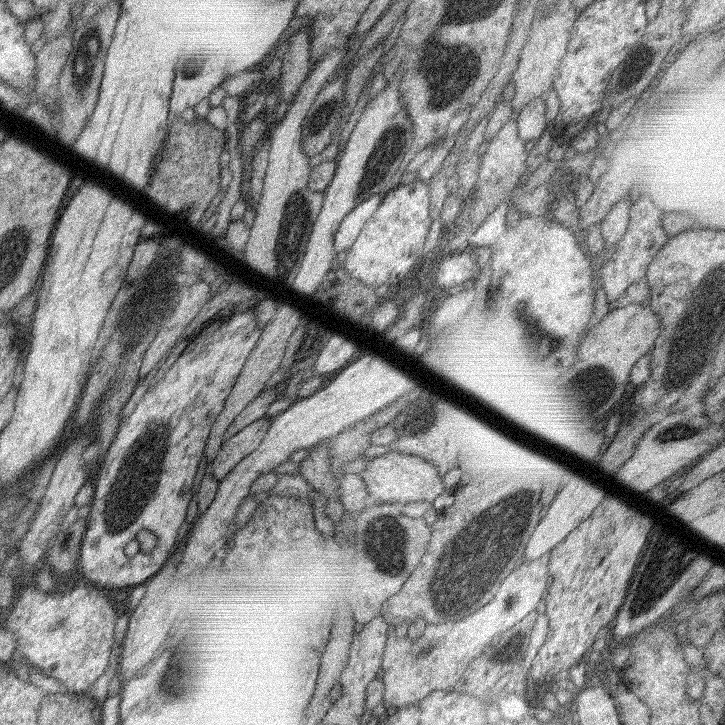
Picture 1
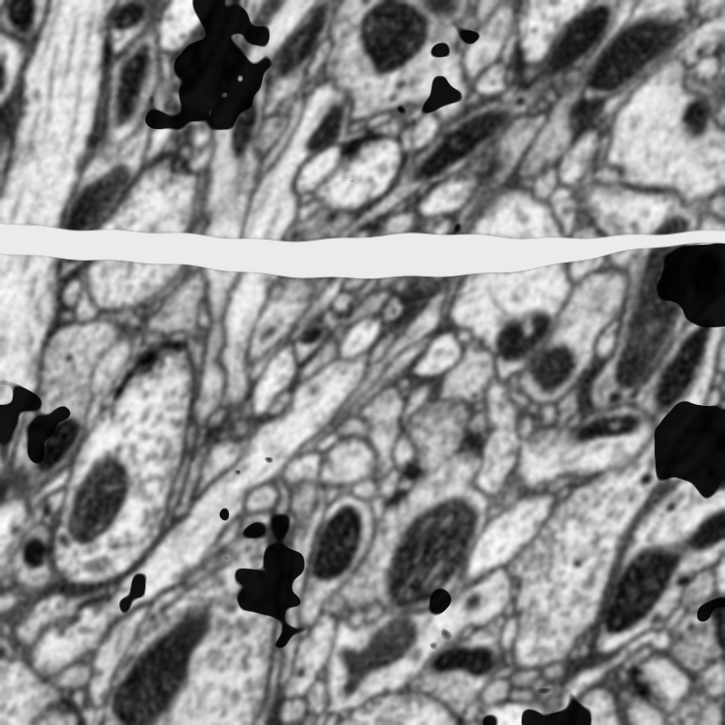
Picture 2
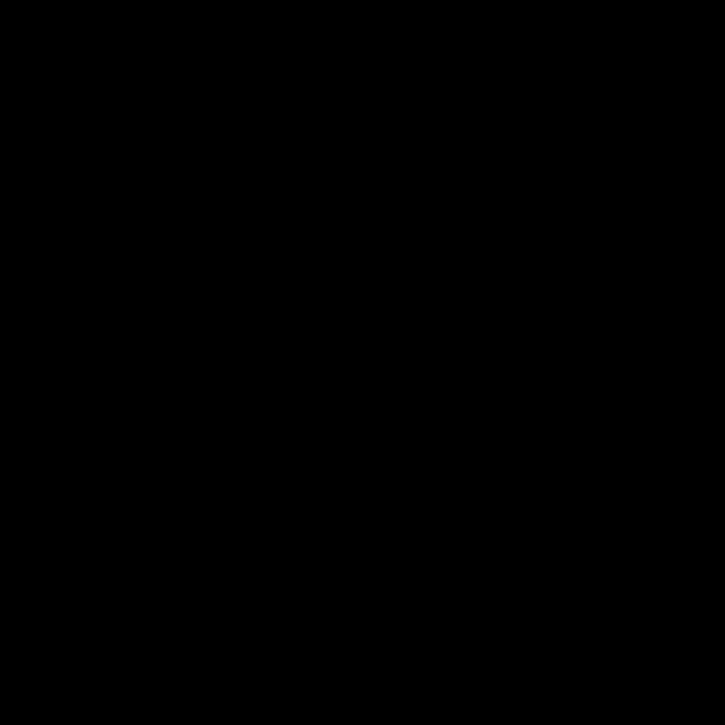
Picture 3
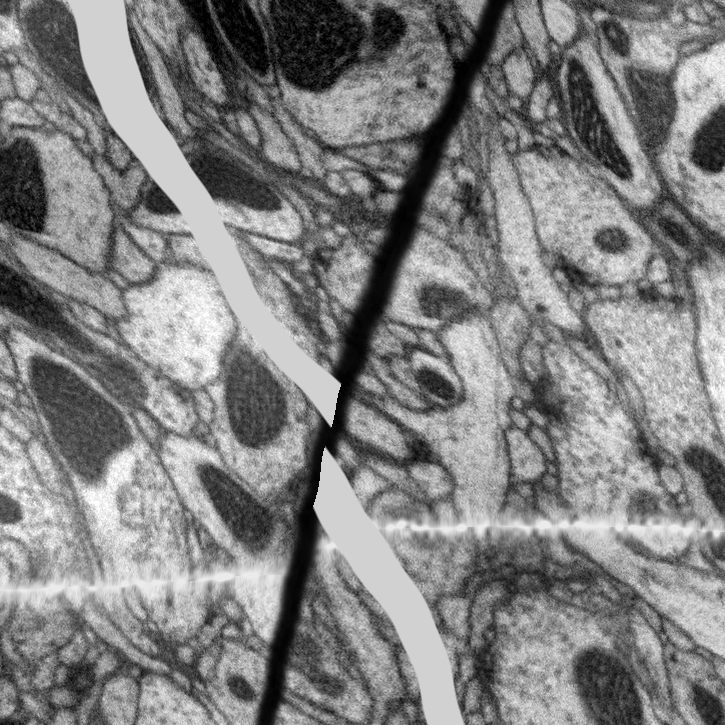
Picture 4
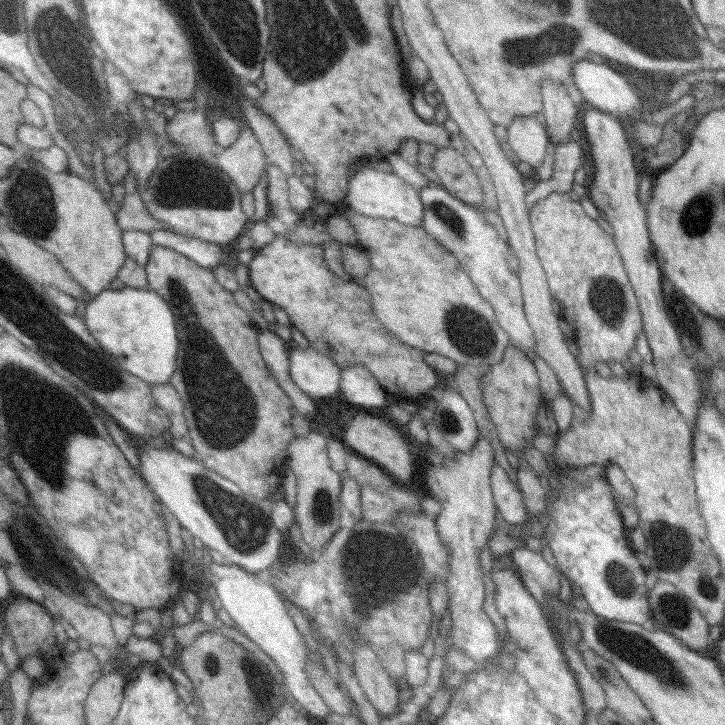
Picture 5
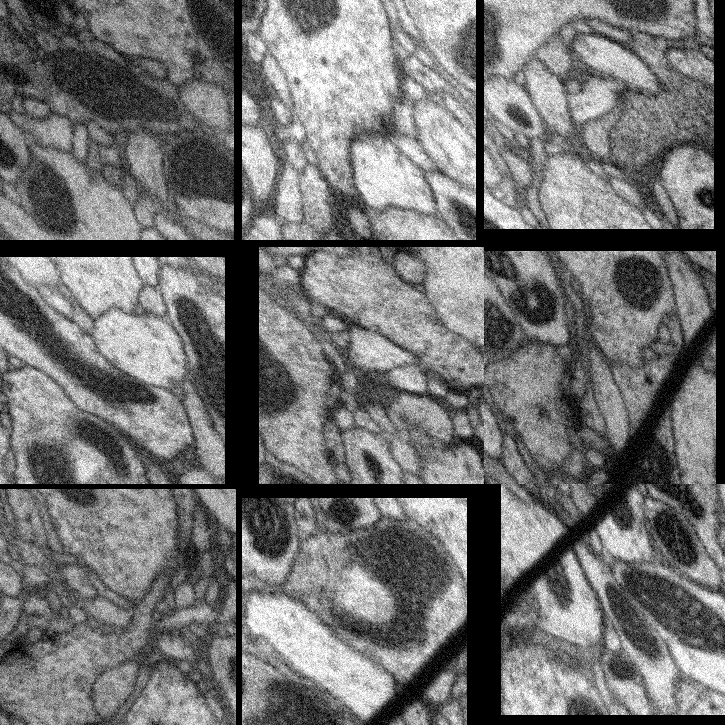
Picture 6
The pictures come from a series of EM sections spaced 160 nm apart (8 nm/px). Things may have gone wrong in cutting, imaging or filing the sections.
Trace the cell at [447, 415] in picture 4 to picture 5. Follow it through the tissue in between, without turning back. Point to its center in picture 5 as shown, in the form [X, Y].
[465, 490]

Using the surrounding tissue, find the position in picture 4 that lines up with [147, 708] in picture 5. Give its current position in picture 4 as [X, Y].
[166, 713]

